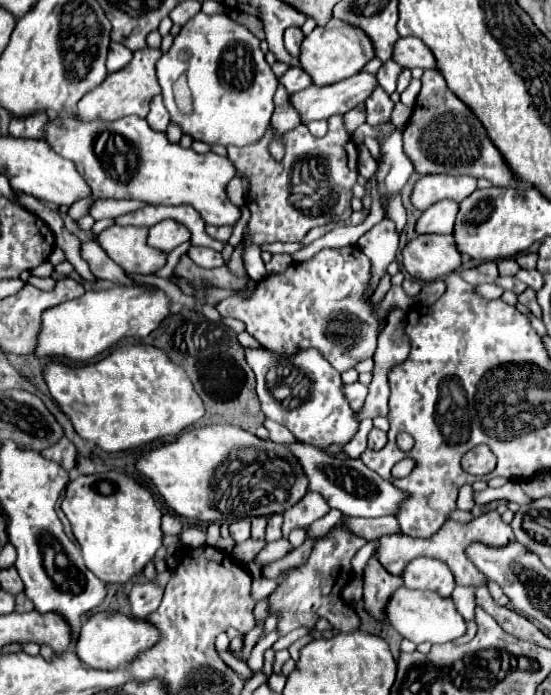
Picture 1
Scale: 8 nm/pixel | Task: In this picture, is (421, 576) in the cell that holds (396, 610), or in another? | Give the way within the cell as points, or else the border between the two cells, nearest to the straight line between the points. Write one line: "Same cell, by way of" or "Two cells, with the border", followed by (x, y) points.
Two cells, with the border (403, 586), (411, 590), (433, 591), (437, 592), (437, 594), (441, 595), (442, 597), (451, 597)

